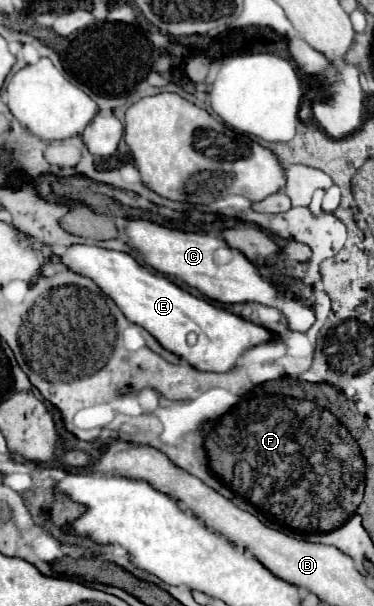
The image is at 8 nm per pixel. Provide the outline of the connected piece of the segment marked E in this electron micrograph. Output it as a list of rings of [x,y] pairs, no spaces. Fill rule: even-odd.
[[[71,244],[57,258],[67,270],[81,276],[89,276],[121,308],[127,320],[143,326],[167,350],[179,354],[197,370],[227,372],[235,366],[237,358],[245,350],[257,344],[265,344],[273,338],[269,330],[247,322],[223,308],[217,308],[207,300],[191,296],[161,274],[149,272],[131,254],[105,250],[91,244]],[[189,334],[197,336],[197,342],[193,346],[187,344]]]

